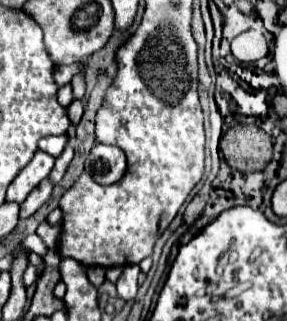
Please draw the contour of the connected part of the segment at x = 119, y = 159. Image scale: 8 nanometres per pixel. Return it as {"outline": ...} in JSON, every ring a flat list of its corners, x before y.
{"outline":[[95,142,91,148,87,160,85,160,85,172,95,182,117,182,125,174,125,154,117,146]]}

